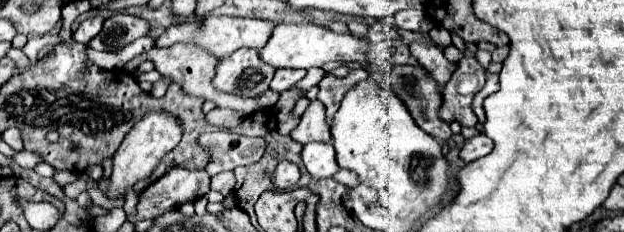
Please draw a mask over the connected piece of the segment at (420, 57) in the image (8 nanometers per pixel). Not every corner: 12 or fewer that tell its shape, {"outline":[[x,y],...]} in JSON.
{"outline":[[411,43],[417,61],[441,87],[455,71],[435,43]]}

